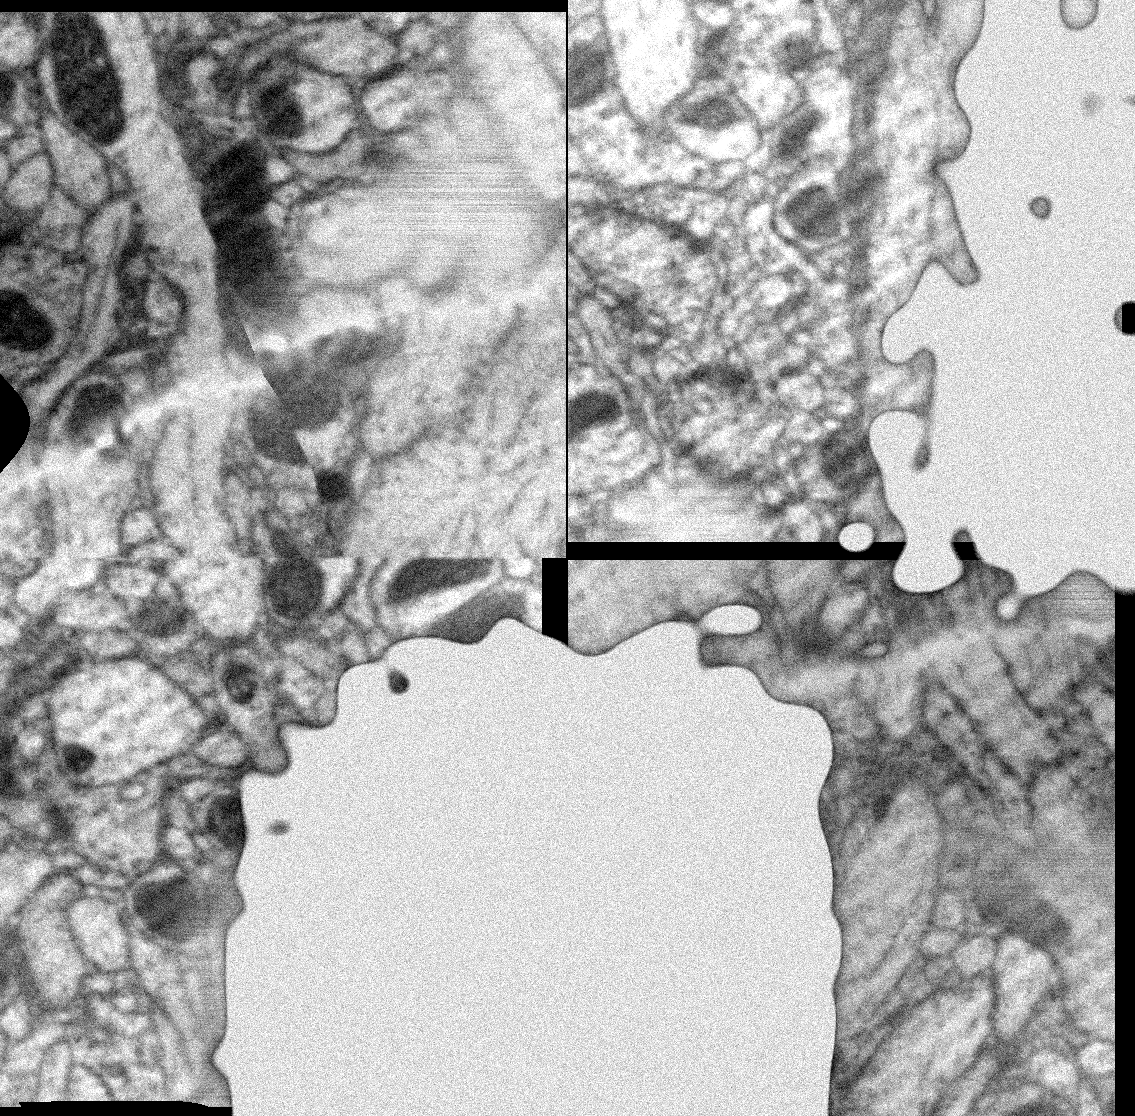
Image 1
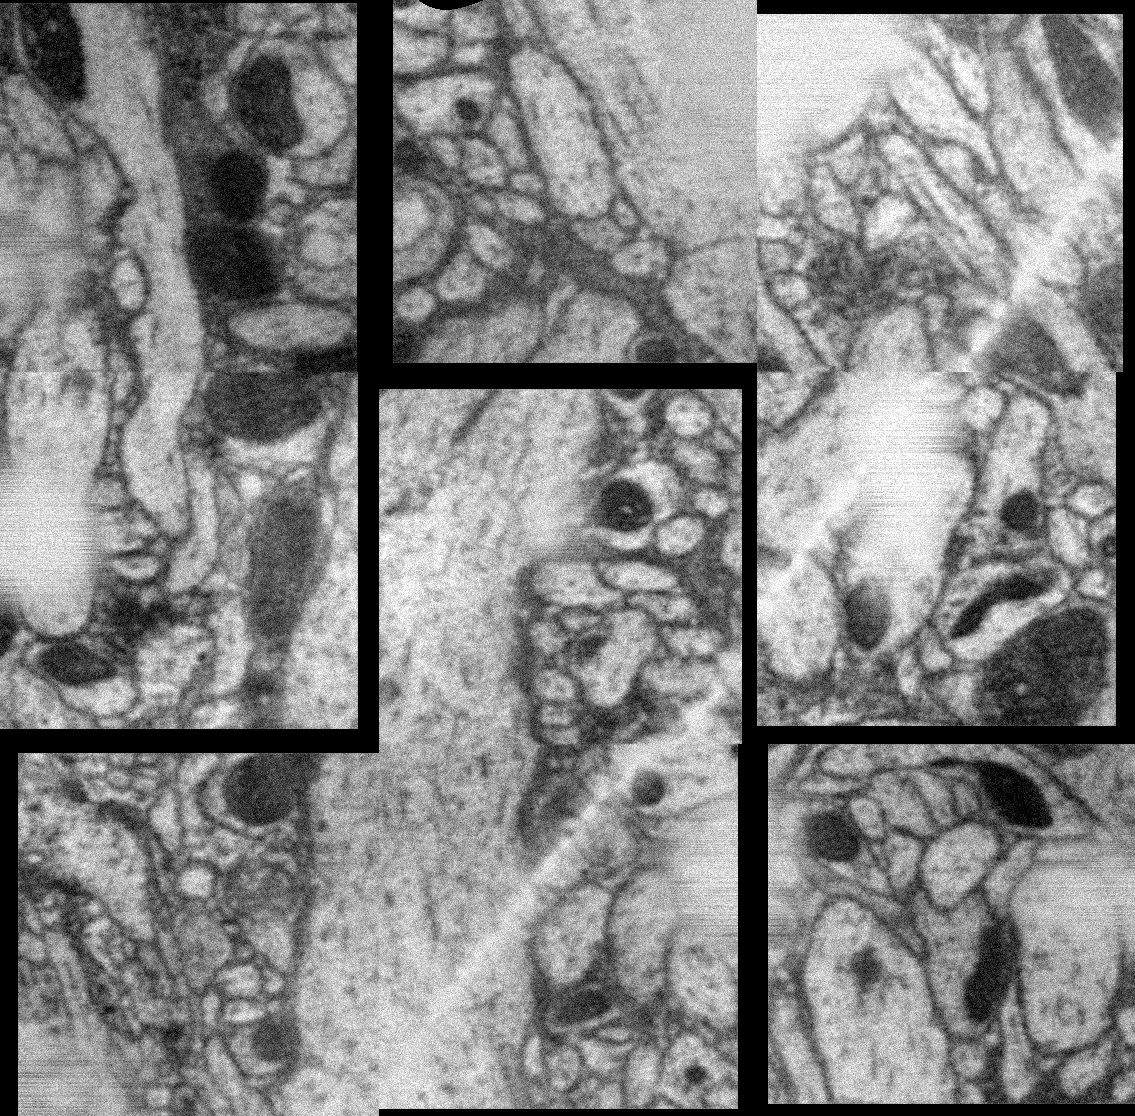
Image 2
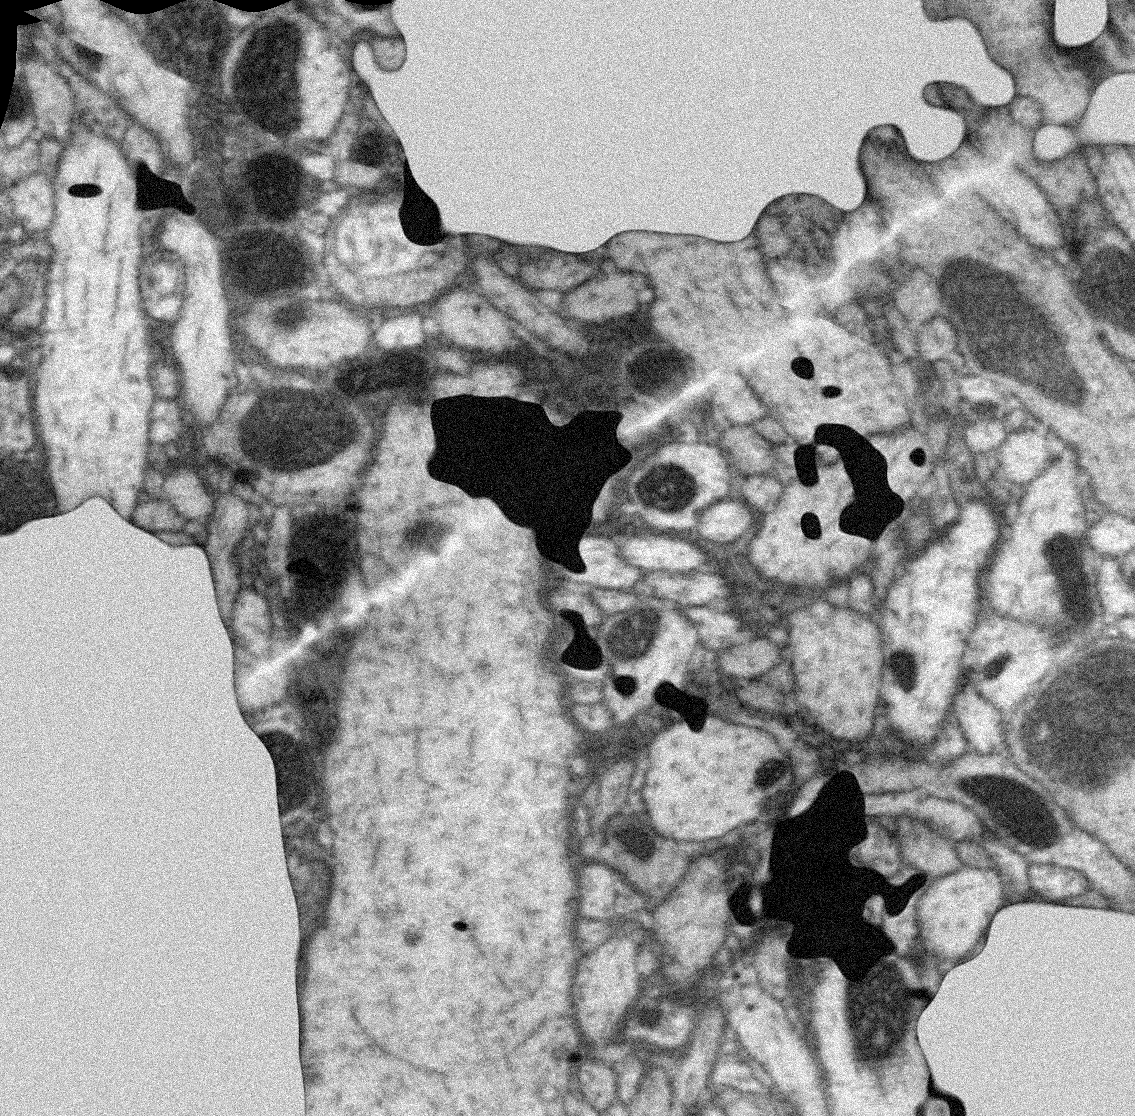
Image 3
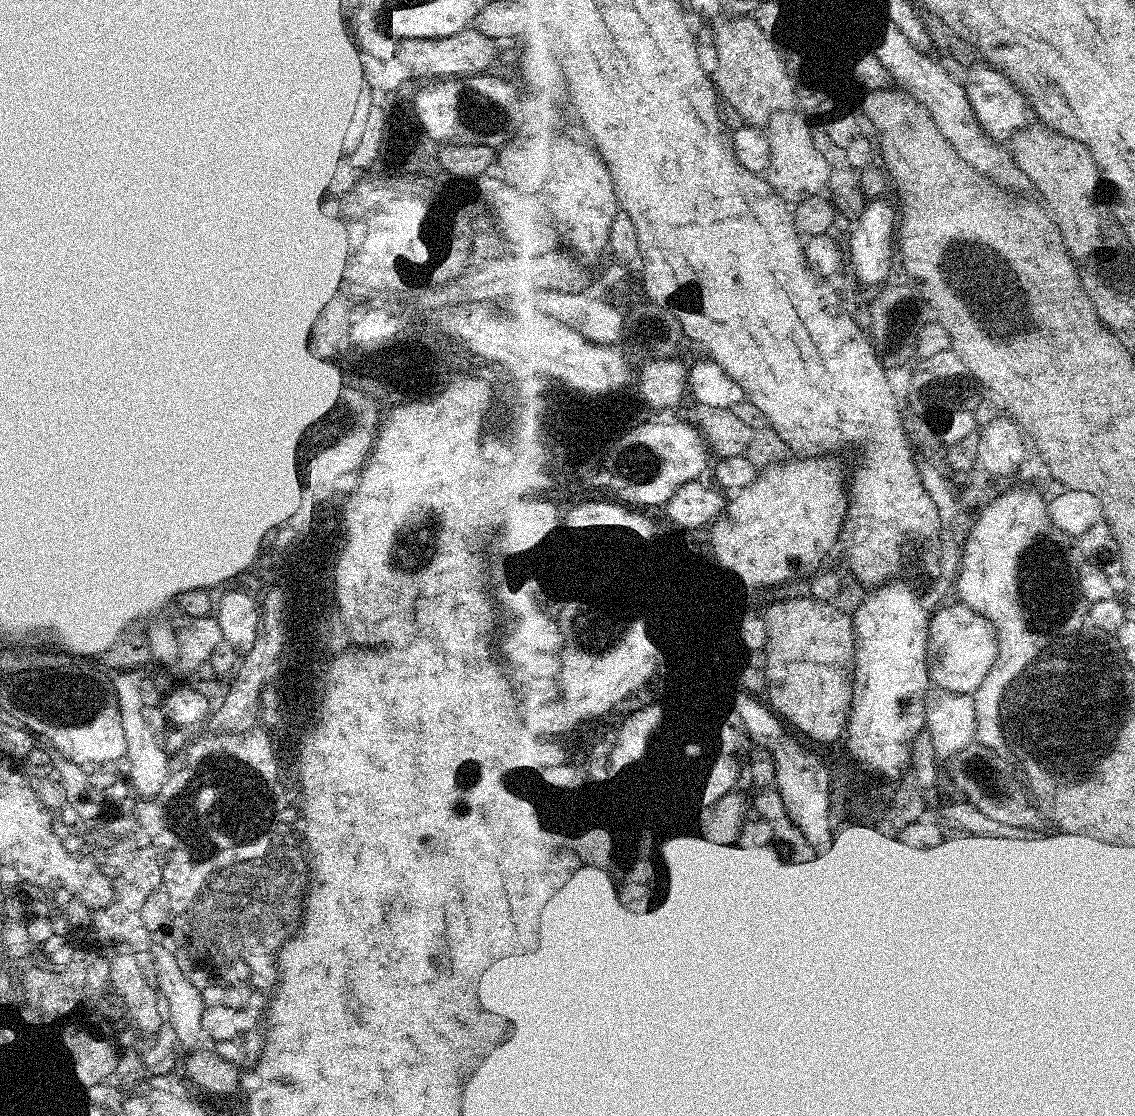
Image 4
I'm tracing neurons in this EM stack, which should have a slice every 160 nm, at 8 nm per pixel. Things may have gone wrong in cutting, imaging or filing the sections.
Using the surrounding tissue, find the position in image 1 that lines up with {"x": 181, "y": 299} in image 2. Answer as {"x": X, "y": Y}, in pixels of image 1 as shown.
{"x": 206, "y": 323}

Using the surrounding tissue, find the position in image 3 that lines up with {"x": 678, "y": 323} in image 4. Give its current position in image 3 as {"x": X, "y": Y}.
{"x": 684, "y": 366}

